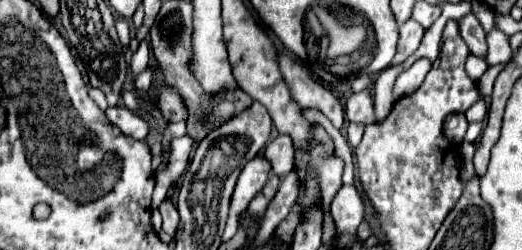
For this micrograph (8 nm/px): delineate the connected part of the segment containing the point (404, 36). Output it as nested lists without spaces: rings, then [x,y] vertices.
[[[407,20],[405,24],[401,24],[399,28],[399,44],[397,44],[397,54],[391,60],[391,66],[397,66],[401,62],[405,62],[421,44],[423,38],[423,28],[421,24],[417,24],[415,20]]]

